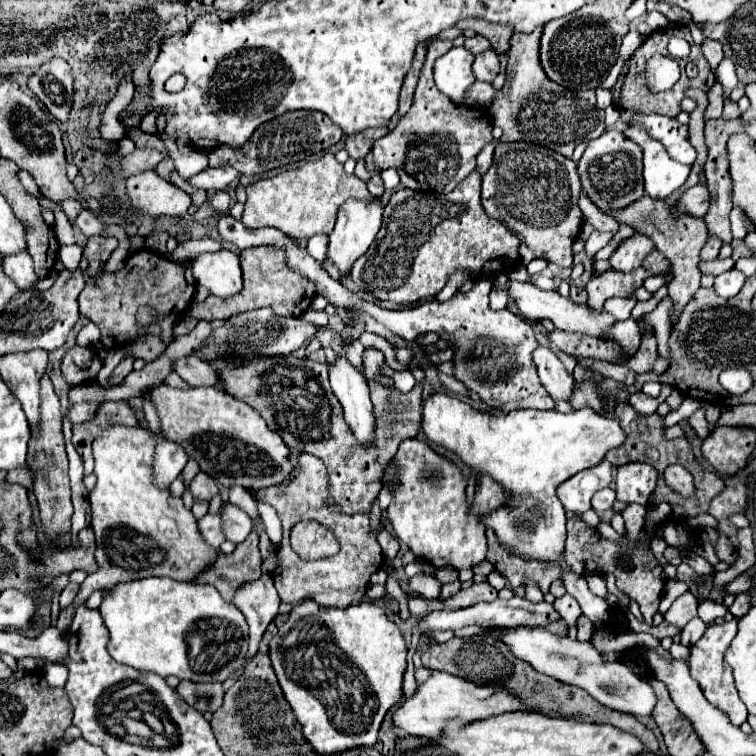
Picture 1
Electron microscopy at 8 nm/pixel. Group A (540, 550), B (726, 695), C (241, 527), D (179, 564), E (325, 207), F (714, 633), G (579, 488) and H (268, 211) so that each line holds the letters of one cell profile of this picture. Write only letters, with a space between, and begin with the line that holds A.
A
B F
C
D
E H
G

